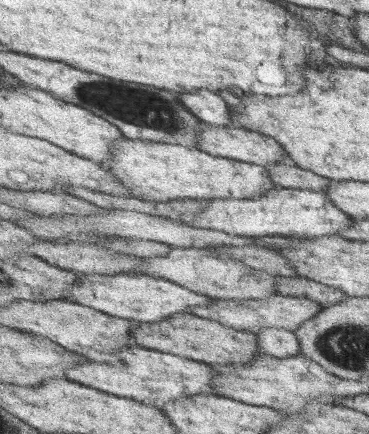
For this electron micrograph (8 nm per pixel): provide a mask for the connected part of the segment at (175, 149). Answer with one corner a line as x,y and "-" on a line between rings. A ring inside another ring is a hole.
127,138
115,141
111,155
111,162
103,164
103,167
110,169
131,195
142,200
245,200
261,198
263,194
279,188
266,167
218,157
183,145

